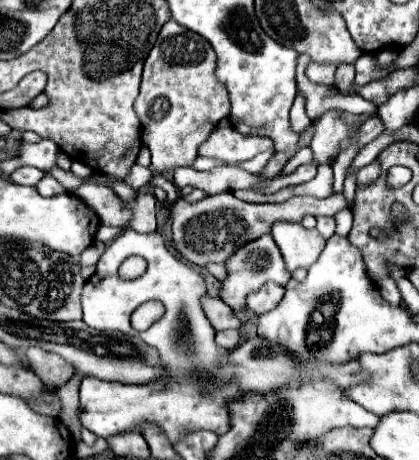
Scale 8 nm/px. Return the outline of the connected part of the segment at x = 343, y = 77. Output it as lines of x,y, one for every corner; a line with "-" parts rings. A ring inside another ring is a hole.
340,64
337,67
335,78
336,87
340,92
346,92
352,88
355,78
355,66
354,64

